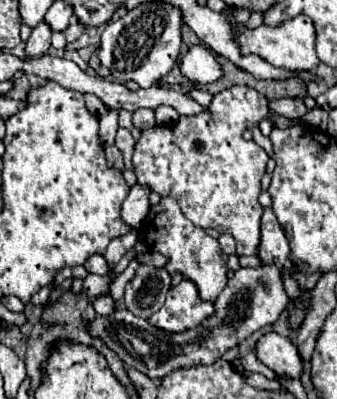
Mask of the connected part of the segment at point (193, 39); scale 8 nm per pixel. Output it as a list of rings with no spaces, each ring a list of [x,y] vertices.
[[[182,25],[181,34],[182,45],[180,55],[182,58],[184,56],[184,53],[186,53],[186,49],[188,49],[190,45],[196,45],[196,43],[200,43],[200,39],[198,39],[198,37],[196,37],[196,33],[194,33],[190,27],[186,27],[186,25]]]

